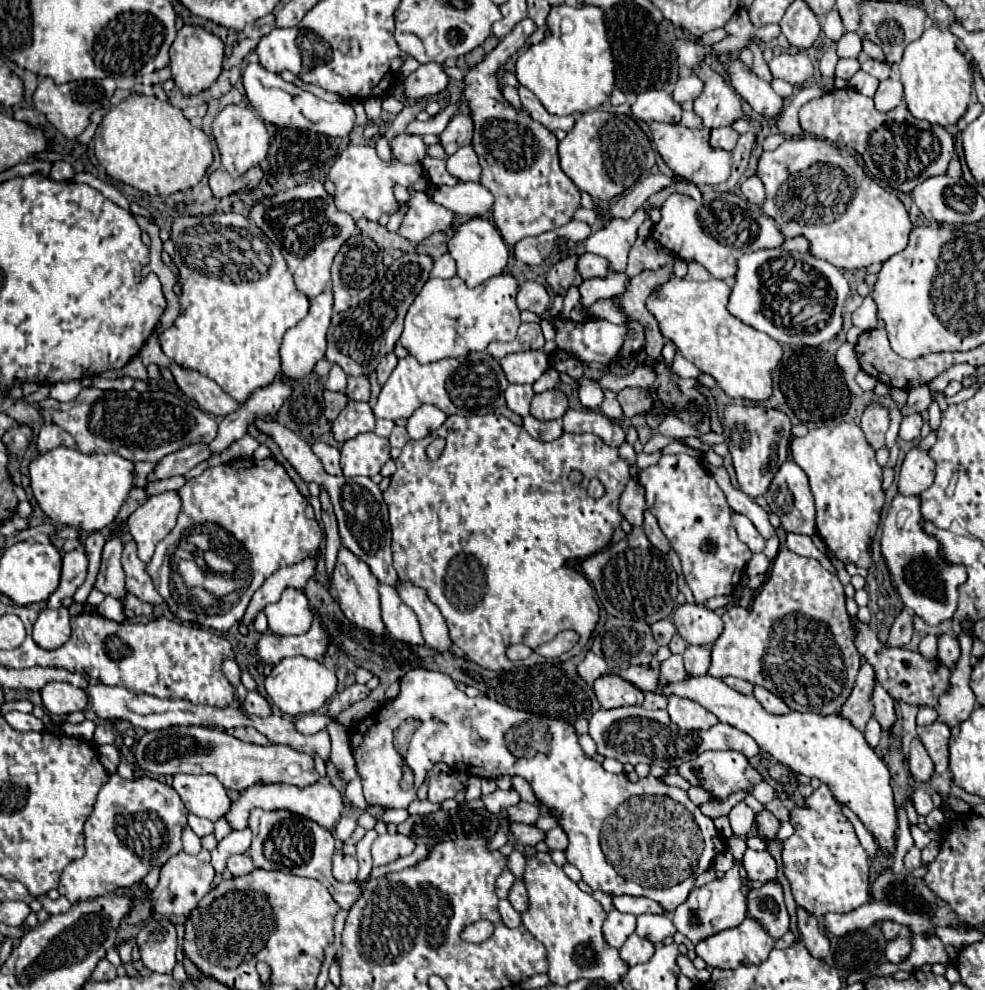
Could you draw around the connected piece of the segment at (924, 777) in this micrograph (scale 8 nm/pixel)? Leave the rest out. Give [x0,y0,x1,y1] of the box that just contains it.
[908,739,934,783]

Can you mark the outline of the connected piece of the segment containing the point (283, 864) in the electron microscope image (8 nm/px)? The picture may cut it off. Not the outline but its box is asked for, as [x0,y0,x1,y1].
[250,809,364,911]

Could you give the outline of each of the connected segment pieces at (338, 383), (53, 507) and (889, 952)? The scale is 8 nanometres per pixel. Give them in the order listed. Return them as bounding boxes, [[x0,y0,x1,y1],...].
[[328,365,346,393],[30,447,134,531],[886,933,910,963]]

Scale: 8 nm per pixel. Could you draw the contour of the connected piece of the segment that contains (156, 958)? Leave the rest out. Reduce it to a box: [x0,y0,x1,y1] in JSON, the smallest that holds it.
[136,919,178,973]

